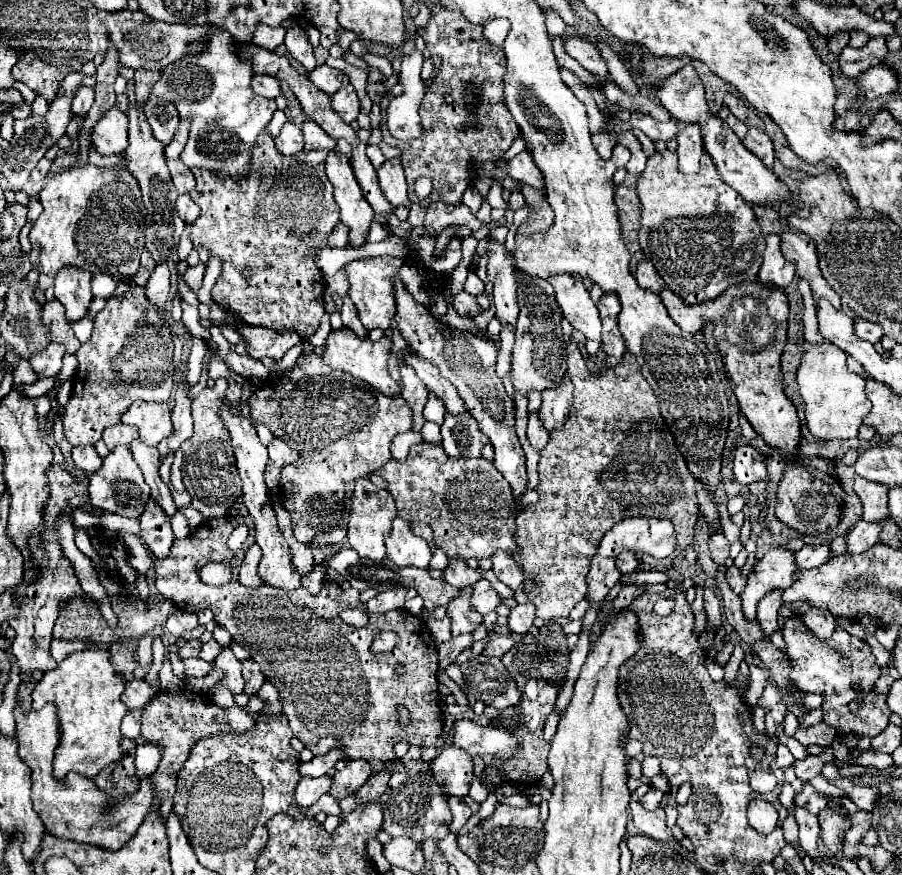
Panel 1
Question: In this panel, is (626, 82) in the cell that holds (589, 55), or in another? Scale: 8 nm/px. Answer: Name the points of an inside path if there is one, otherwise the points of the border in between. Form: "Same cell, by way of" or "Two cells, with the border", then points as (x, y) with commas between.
Two cells, with the border (596, 45), (596, 47), (601, 51), (601, 56), (603, 56), (605, 62), (607, 63), (607, 68), (610, 75)

